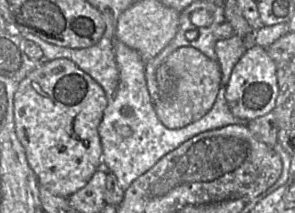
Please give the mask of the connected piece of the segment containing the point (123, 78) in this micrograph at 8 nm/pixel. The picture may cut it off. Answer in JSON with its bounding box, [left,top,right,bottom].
[21,23,248,190]

